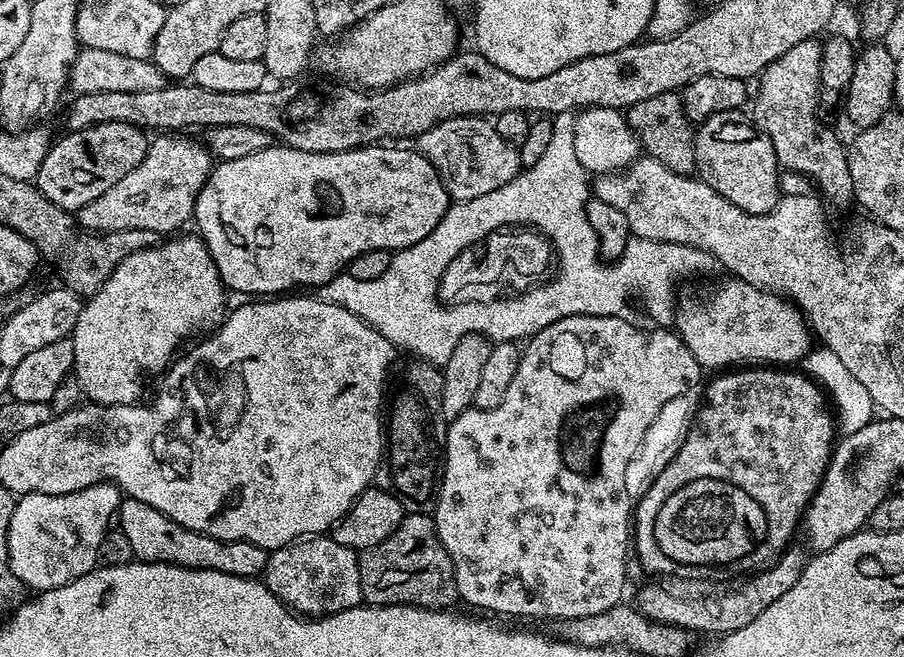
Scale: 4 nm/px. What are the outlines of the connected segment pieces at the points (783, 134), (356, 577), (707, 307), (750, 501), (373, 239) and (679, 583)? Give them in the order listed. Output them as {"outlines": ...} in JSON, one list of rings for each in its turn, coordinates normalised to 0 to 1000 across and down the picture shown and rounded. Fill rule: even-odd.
{"outlines":[[[[902,59],[883,64],[883,70],[874,70],[865,88],[845,104],[838,117],[841,129],[834,134],[830,177],[836,193],[852,210],[864,257],[893,268],[904,288],[907,285],[906,297],[917,312],[934,317],[945,304],[938,233],[928,210],[907,184],[907,102],[914,79],[903,65]]],[[[345,813],[298,839],[290,887],[324,932],[337,939],[364,938],[399,924],[398,849],[390,834],[369,825],[366,814]]],[[[801,423],[780,451],[751,458],[746,499],[768,539],[775,562],[801,563],[806,557],[876,557],[888,549],[900,524],[894,489],[875,457],[824,426]]],[[[777,728],[754,740],[728,776],[720,820],[748,858],[808,858],[830,843],[850,810],[843,770],[816,740],[802,731]]],[[[302,222],[285,228],[285,234],[277,234],[272,240],[242,245],[230,266],[230,275],[223,283],[217,303],[215,342],[217,341],[218,347],[216,352],[237,393],[237,405],[241,405],[241,417],[249,440],[252,444],[282,447],[288,454],[301,454],[306,447],[322,446],[324,441],[350,441],[355,432],[377,419],[386,399],[396,393],[396,387],[405,387],[409,381],[441,381],[458,374],[458,368],[467,368],[467,362],[471,362],[471,356],[476,356],[476,350],[480,350],[480,344],[489,338],[498,314],[498,300],[491,288],[483,256],[465,230],[447,224],[451,222],[404,222],[389,225],[386,231],[340,231],[317,222]]],[[[873,833],[863,854],[852,868],[829,875],[823,883],[805,883],[800,889],[796,883],[739,883],[717,886],[704,901],[702,924],[707,925],[711,938],[728,944],[733,950],[744,950],[751,956],[759,956],[764,963],[792,962],[800,965],[821,959],[821,953],[830,953],[847,922],[853,922],[883,886],[892,857],[888,833]]]]}

